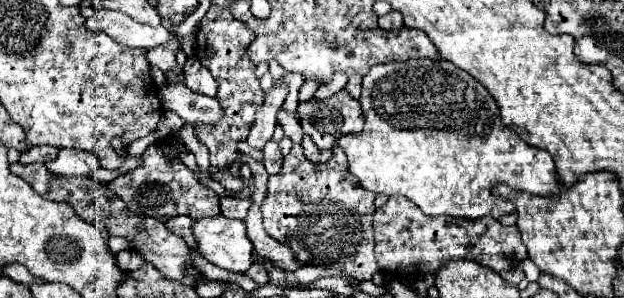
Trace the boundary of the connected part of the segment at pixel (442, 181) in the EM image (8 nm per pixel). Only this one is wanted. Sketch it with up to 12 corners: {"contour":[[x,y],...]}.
{"contour":[[451,61],[373,65],[365,191],[425,215],[515,211],[497,183],[561,191],[551,155],[505,127]]}

